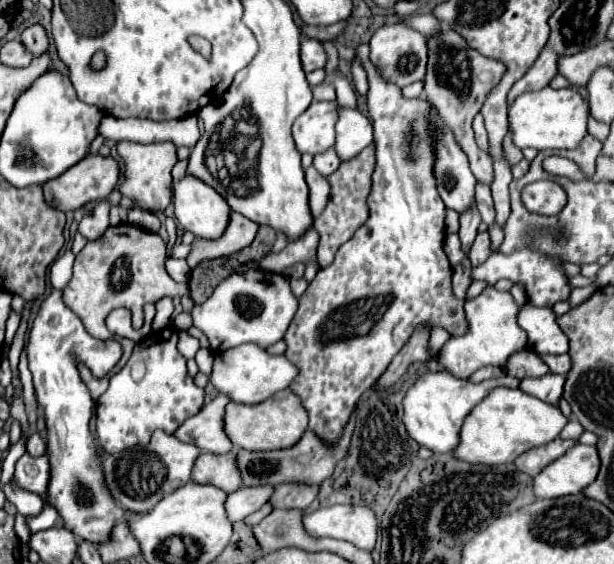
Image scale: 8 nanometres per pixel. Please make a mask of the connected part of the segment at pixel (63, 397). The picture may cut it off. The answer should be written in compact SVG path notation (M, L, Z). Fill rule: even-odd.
M52 291L40 305L38 315L28 333L28 363L34 377L36 401L42 407L48 429L48 451L52 477L48 487L48 503L60 513L62 523L76 537L98 543L110 537L110 531L118 519L124 517L124 509L118 507L104 485L98 445L88 431L94 401L80 379L76 363L84 363L98 379L118 363L122 347L118 341L100 341L86 333L82 321L62 301L62 291Z

